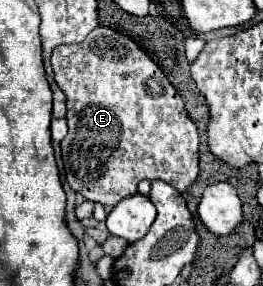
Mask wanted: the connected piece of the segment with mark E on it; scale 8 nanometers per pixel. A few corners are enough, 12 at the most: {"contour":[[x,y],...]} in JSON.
{"contour":[[132,39],[56,47],[66,181],[114,207],[186,191],[196,125]]}

